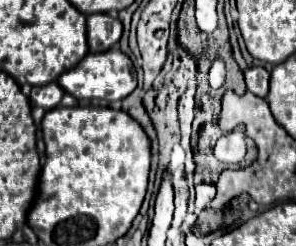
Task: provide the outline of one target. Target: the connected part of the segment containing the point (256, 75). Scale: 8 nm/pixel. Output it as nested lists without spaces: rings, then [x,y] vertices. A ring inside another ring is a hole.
[[[249,67],[245,71],[245,83],[248,91],[265,97],[269,91],[270,73],[263,67]]]

